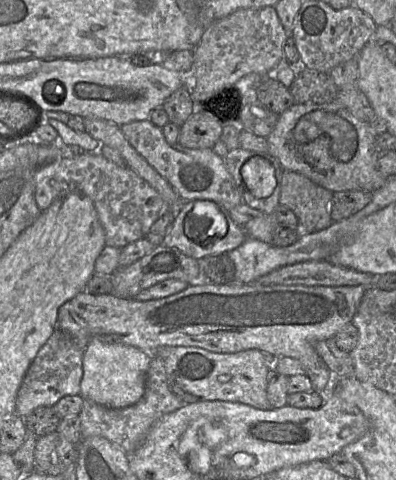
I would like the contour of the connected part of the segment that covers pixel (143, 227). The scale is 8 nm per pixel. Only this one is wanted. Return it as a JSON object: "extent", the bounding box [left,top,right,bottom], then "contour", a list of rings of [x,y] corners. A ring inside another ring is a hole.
{"extent":[34,151,169,248],"contour":[[[83,151],[73,157],[54,161],[34,175],[35,200],[41,212],[68,193],[81,193],[94,203],[104,228],[106,246],[123,248],[147,234],[156,220],[169,210],[161,195],[128,166],[118,166],[99,151]]]}

